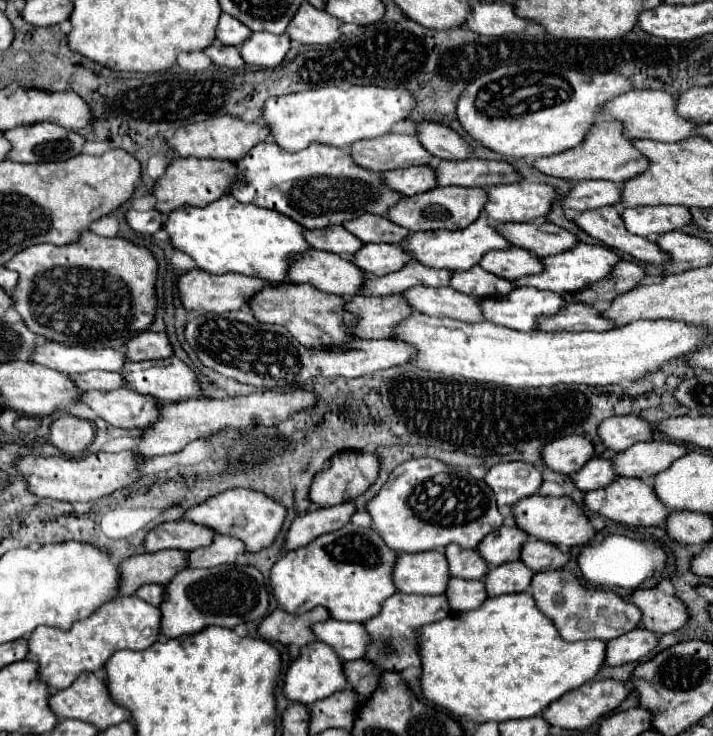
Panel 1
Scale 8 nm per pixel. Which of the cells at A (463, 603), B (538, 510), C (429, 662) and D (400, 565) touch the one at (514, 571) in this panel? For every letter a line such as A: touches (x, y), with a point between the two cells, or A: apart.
A: touches (485, 589)
B: apart
C: touches (508, 593)
D: apart

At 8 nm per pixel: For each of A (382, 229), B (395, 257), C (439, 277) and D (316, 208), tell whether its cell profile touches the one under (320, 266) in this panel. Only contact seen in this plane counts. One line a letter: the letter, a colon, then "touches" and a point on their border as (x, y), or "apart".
A: apart
B: touches (359, 267)
C: touches (362, 284)
D: apart

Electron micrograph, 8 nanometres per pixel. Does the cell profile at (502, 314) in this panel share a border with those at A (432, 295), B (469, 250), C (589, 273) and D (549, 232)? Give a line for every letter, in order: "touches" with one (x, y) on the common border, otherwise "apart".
A: touches (482, 310)
B: apart
C: touches (543, 289)
D: apart

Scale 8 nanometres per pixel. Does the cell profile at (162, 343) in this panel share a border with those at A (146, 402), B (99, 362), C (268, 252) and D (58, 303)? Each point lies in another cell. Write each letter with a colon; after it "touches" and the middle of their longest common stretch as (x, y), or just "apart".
A: apart
B: touches (124, 354)
C: apart
D: touches (136, 334)

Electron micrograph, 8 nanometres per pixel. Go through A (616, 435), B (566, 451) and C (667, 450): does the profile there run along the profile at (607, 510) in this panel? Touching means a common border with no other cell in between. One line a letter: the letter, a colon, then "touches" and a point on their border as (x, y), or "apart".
A: apart
B: apart
C: touches (633, 477)

